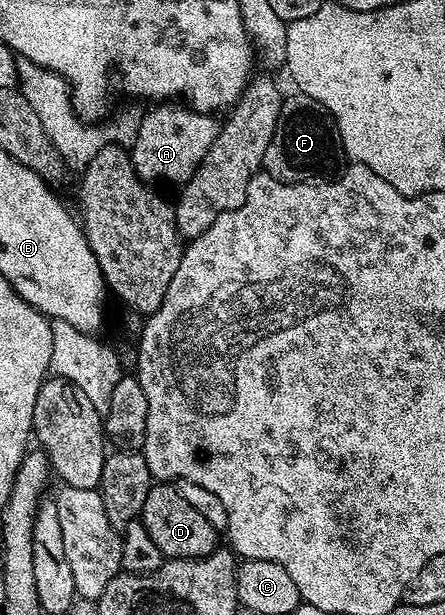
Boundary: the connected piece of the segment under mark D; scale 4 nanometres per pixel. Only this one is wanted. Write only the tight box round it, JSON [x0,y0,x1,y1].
[139,482,218,560]

